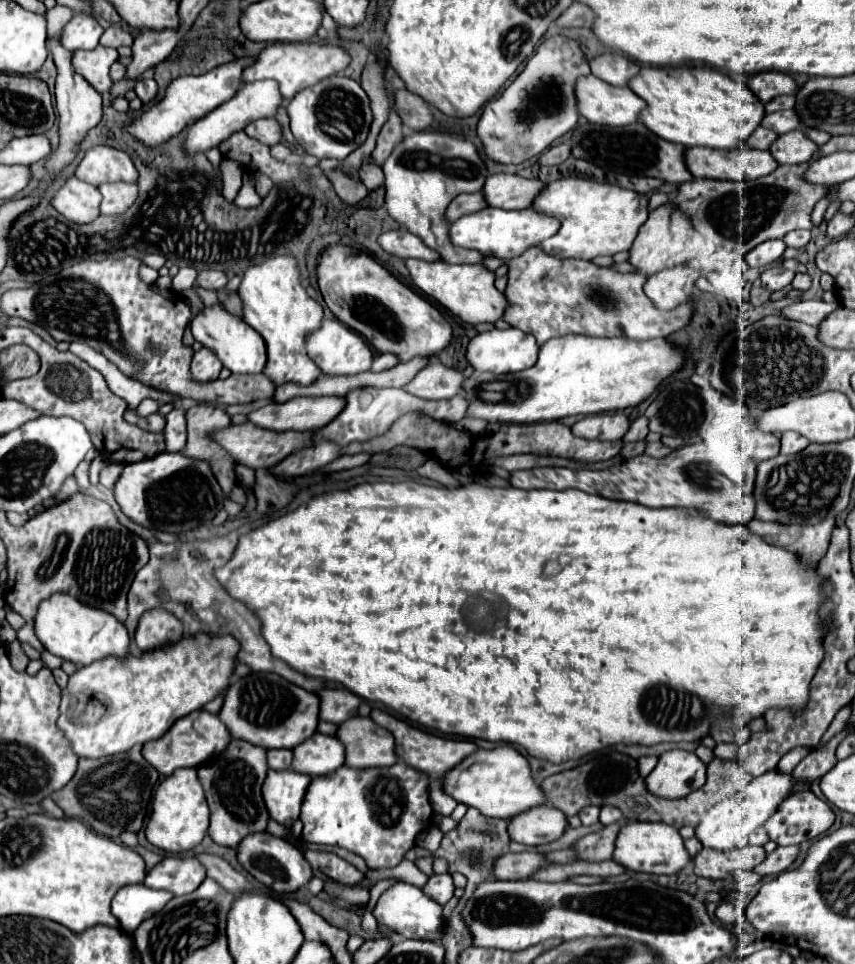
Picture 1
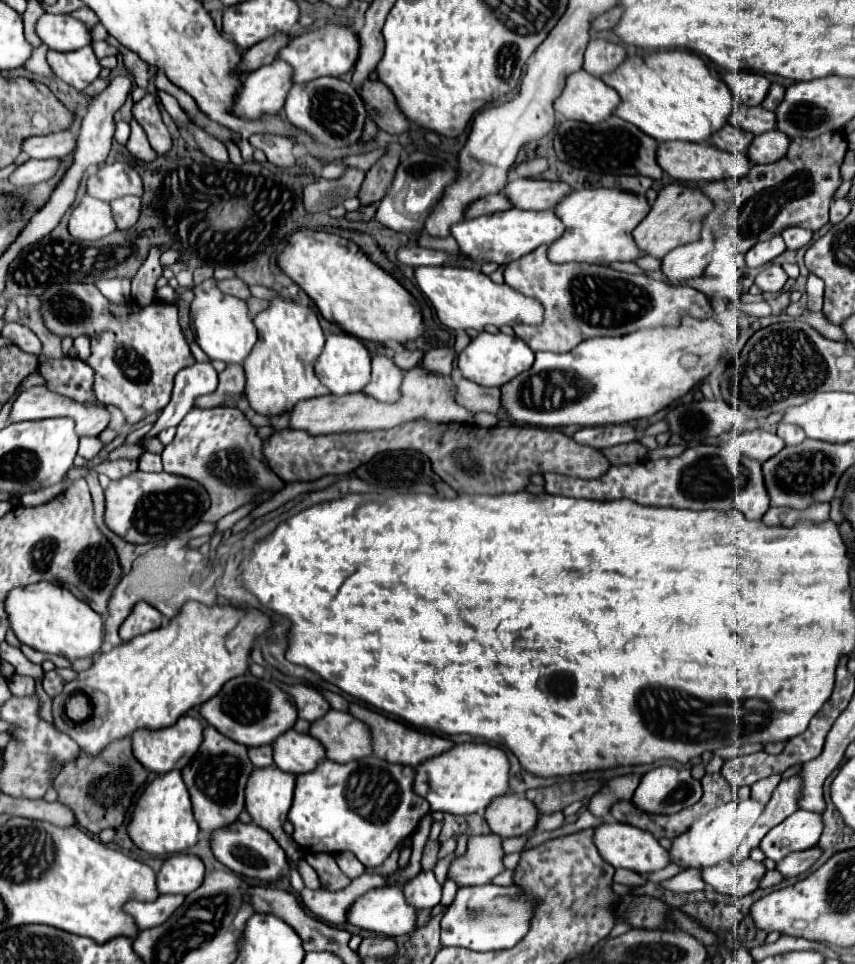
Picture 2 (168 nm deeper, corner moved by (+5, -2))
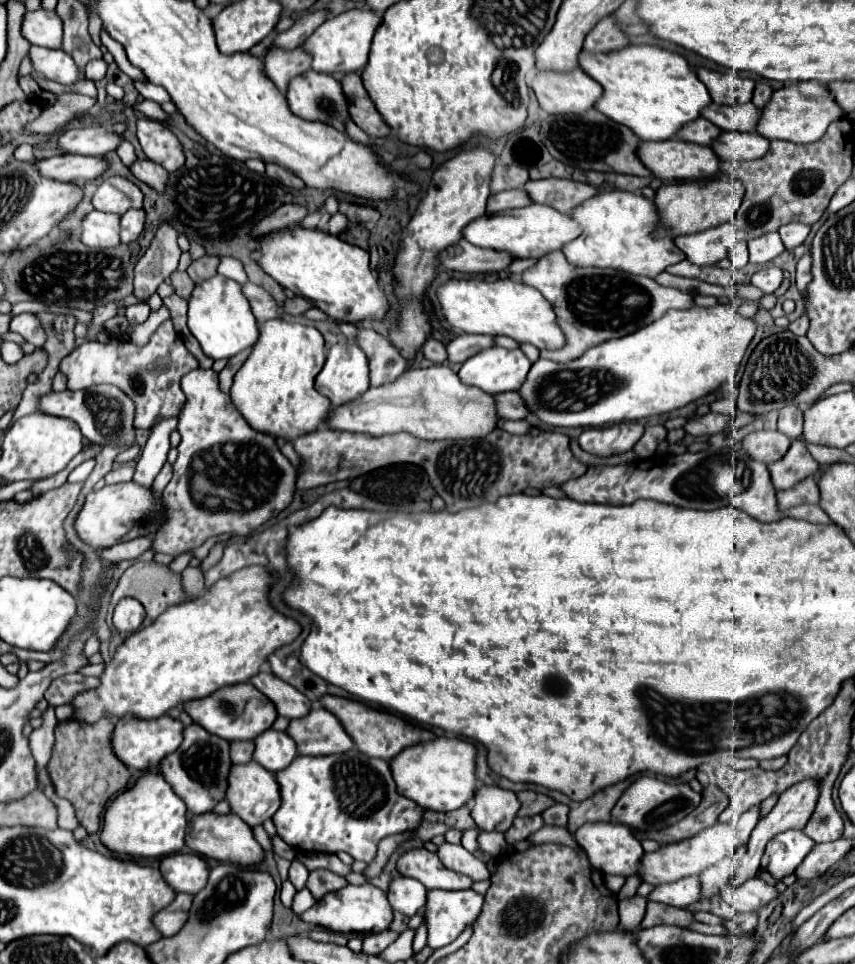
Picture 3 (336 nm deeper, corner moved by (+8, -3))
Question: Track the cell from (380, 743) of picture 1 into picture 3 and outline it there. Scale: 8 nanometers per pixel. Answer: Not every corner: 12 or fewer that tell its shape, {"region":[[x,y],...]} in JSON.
{"region":[[325,708],[287,734],[307,756],[343,754],[351,736]]}

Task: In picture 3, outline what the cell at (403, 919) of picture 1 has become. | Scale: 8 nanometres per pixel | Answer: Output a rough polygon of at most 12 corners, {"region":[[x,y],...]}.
{"region":[[347,884],[305,922],[341,934],[389,930],[393,908],[373,884]]}

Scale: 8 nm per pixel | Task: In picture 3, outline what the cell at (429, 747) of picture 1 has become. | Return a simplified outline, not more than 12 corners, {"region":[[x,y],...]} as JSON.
{"region":[[323,696],[355,746],[389,762],[431,730],[357,700]]}

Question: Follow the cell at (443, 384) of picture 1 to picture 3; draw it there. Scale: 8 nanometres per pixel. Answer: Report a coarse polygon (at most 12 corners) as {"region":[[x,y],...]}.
{"region":[[517,392],[495,394],[499,418],[521,420],[527,408]]}

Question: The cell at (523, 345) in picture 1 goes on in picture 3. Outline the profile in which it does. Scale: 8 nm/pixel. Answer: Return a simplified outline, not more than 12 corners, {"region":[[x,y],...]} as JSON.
{"region":[[489,346],[459,378],[487,394],[517,390],[531,362],[519,348]]}

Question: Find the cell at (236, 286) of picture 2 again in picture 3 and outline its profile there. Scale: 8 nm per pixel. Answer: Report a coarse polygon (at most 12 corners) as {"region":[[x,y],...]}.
{"region":[[245,282],[243,294],[257,320],[279,318],[277,302],[261,286]]}

